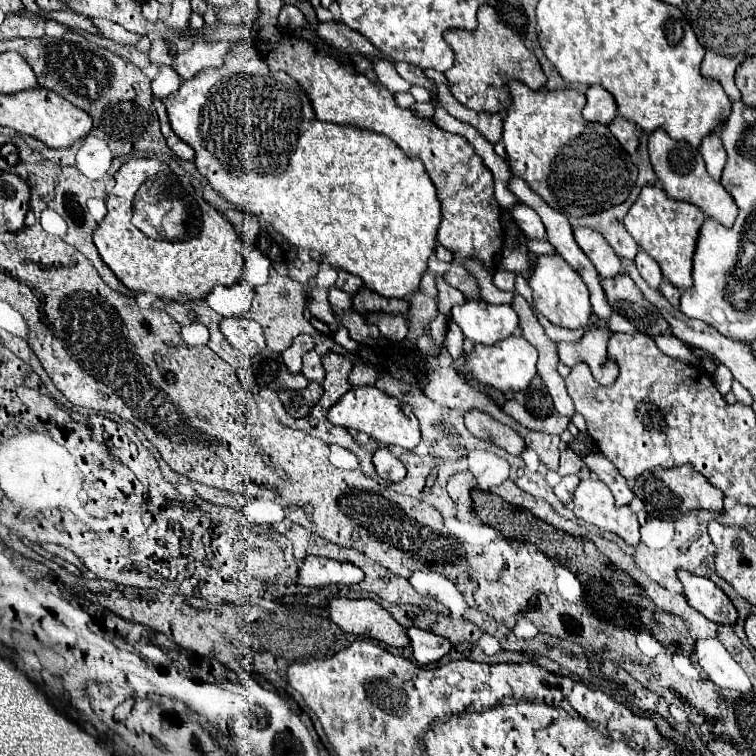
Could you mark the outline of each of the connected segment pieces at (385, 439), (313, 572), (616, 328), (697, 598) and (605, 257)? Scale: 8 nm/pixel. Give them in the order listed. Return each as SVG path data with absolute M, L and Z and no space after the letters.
M372 386L350 388L330 410L328 420L336 426L344 426L348 430L360 430L368 434L372 440L380 442L382 446L400 446L404 450L414 450L420 442L420 428L416 416L404 406L398 398L392 398Z
M306 556L306 560L298 568L298 580L302 586L352 586L362 582L362 578L364 574L358 566L322 556Z
M614 314L608 324L610 324L610 330L612 330L612 332L628 332L628 334L636 334L636 332L638 332L632 322L628 322L626 318L622 318L622 316L618 316L618 314Z
M678 570L678 578L684 586L684 596L690 606L694 606L708 620L724 626L734 626L738 620L738 612L730 598L708 578L690 574L686 570Z
M576 228L574 238L602 278L614 278L616 274L620 274L620 258L608 246L602 234L590 228Z

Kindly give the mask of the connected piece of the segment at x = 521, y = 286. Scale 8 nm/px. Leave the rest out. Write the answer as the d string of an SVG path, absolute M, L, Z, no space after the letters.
M516 274L516 292L532 306L532 290L530 290L530 286L522 274Z

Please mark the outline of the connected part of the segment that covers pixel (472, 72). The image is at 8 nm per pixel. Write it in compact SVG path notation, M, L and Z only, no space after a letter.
M488 4L478 10L478 28L476 30L446 30L444 40L454 50L454 66L446 72L450 92L454 98L476 110L476 112L502 112L510 106L508 82L522 80L532 90L538 90L546 84L546 76L536 60L536 56L524 46L522 36L509 27Z

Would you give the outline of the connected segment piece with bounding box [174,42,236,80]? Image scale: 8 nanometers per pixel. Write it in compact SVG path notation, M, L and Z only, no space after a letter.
M200 42L190 50L182 52L174 60L174 70L182 80L196 76L202 68L218 68L222 66L226 54L234 48L234 42Z

